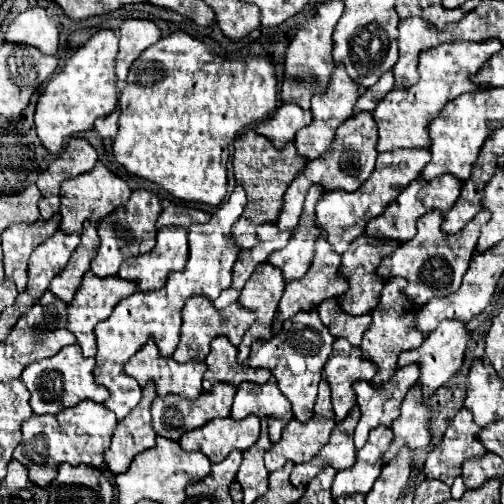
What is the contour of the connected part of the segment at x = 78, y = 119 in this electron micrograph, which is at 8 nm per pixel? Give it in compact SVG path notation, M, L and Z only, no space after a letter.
M99 30L95 40L87 40L75 54L65 62L63 72L55 74L43 94L37 100L35 110L35 128L49 152L59 152L63 140L91 130L95 118L109 116L117 108L117 74L115 74L115 58L119 52L119 36L113 30Z

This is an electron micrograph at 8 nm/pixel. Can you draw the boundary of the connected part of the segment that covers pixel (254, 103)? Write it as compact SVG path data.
M179 30L163 36L131 64L121 94L121 120L113 140L113 156L129 174L157 182L175 198L219 206L227 194L227 158L231 142L253 122L269 116L275 106L277 76L275 64L269 58L221 58L213 54L203 40Z

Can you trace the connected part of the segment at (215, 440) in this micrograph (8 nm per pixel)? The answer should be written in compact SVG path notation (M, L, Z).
M231 416L217 418L205 424L203 428L195 428L185 432L179 440L183 450L199 450L211 462L223 460L231 450L247 450L259 438L259 418L247 416L243 420L235 420Z

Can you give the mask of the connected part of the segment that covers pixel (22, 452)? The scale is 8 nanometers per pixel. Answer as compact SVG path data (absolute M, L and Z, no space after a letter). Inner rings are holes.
M83 400L75 408L63 408L57 414L43 414L43 416L35 414L29 420L23 422L23 442L19 444L19 448L15 448L13 458L23 462L23 466L29 472L29 478L35 484L49 486L55 480L57 466L61 462L67 462L67 464L91 464L93 456L103 454L109 448L109 440L111 440L111 434L115 430L115 424L117 424L115 414L111 410L107 410L103 404L95 404L91 400Z

